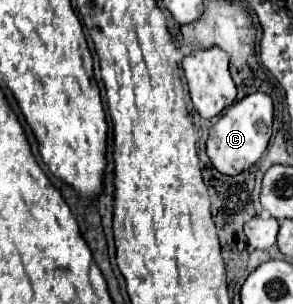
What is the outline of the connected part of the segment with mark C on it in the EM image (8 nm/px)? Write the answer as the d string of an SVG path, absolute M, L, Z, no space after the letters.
M256 92L232 104L220 116L220 120L210 130L210 136L206 142L206 154L210 156L214 168L220 174L236 176L248 170L264 154L270 134L272 134L272 100L268 94Z

